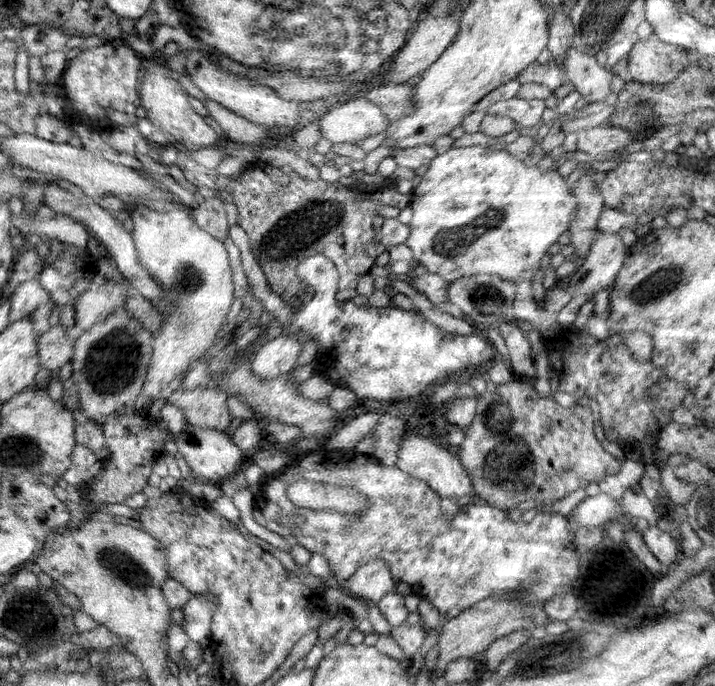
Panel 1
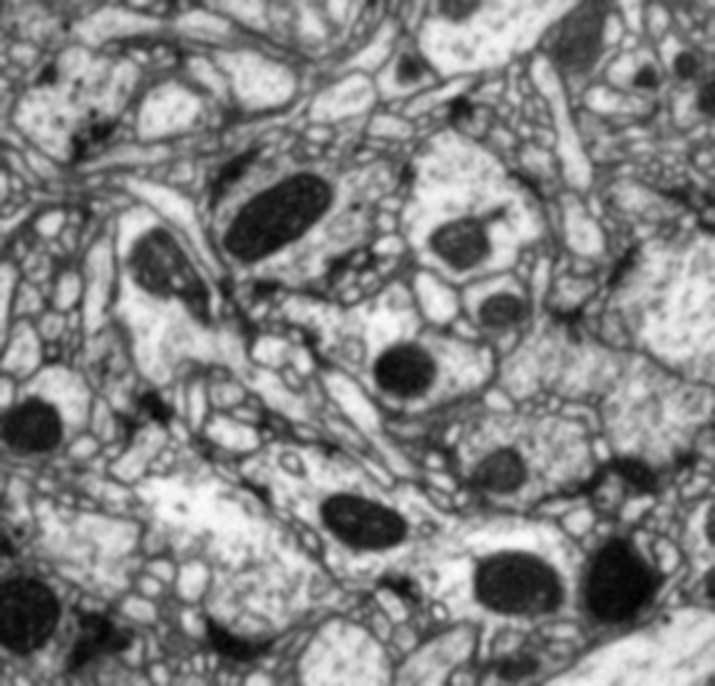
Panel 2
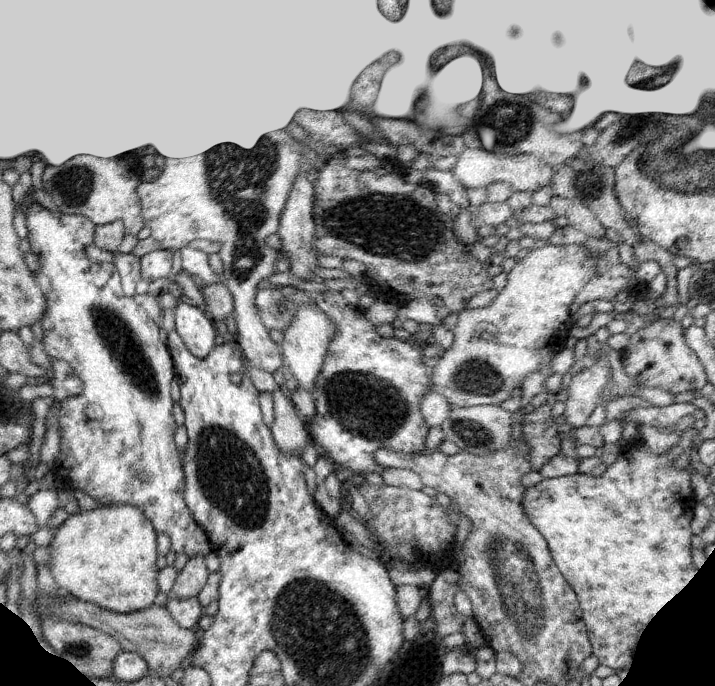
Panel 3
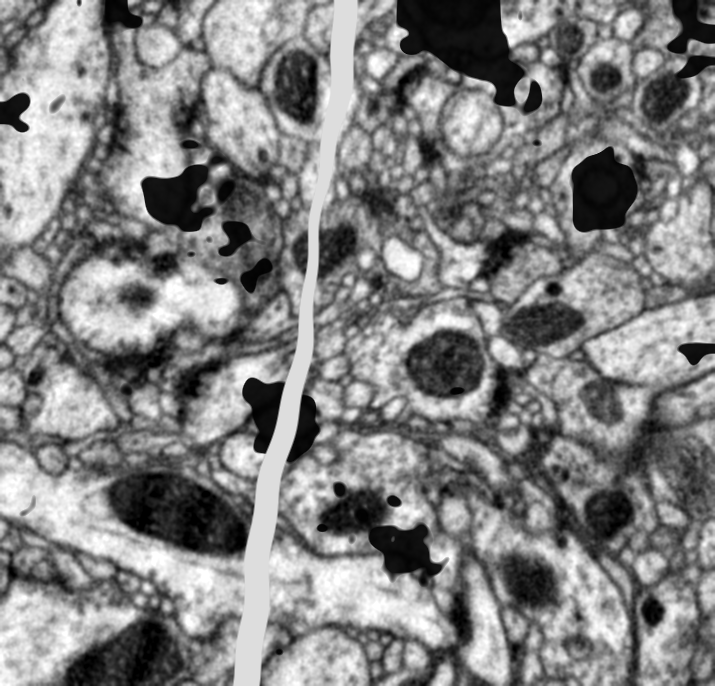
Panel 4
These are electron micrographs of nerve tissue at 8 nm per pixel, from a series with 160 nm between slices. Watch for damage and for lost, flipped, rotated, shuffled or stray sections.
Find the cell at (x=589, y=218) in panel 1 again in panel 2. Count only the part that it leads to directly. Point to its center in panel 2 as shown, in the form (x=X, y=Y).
(x=577, y=166)

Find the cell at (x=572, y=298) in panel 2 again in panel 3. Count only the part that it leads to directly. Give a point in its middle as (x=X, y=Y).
(x=538, y=430)

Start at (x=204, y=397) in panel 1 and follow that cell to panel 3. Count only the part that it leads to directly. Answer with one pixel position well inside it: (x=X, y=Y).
(x=217, y=301)

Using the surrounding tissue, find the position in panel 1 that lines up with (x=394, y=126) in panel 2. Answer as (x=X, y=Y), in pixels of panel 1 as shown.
(x=401, y=152)

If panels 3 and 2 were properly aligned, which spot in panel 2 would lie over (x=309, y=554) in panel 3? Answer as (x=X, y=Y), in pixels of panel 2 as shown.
(x=463, y=533)

